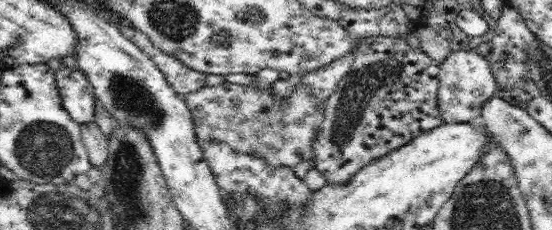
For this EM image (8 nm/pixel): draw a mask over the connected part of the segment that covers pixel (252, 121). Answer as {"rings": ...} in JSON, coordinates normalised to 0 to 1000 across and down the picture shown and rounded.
{"rings":[[[542,352],[527,413],[509,422],[504,404],[487,387],[473,396],[458,370],[433,370],[426,361],[404,357],[397,370],[368,374],[350,404],[330,417],[339,443],[350,539],[353,539],[353,596],[366,652],[379,622],[411,622],[428,665],[458,670],[480,691],[491,722],[534,726],[538,709],[556,696],[569,709],[569,604],[582,552],[587,513],[587,452],[576,448],[572,422],[562,404],[558,378]]]}

